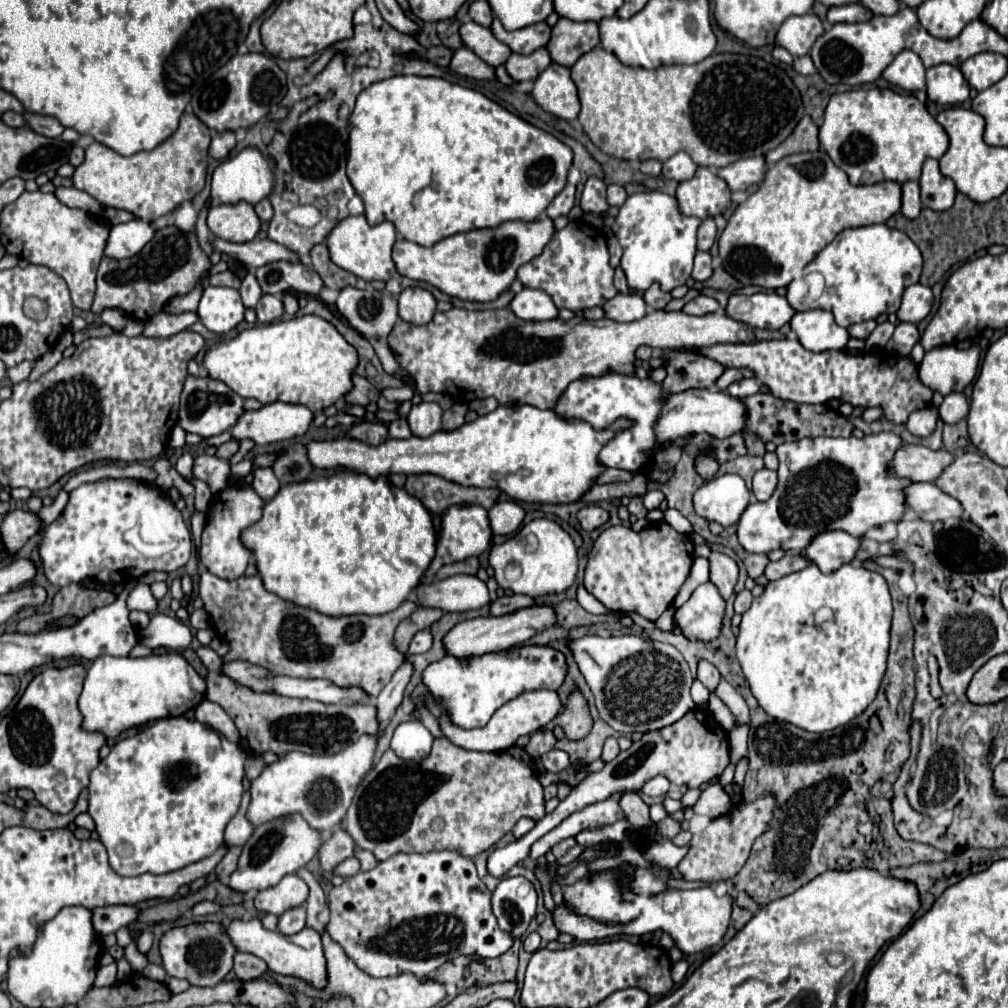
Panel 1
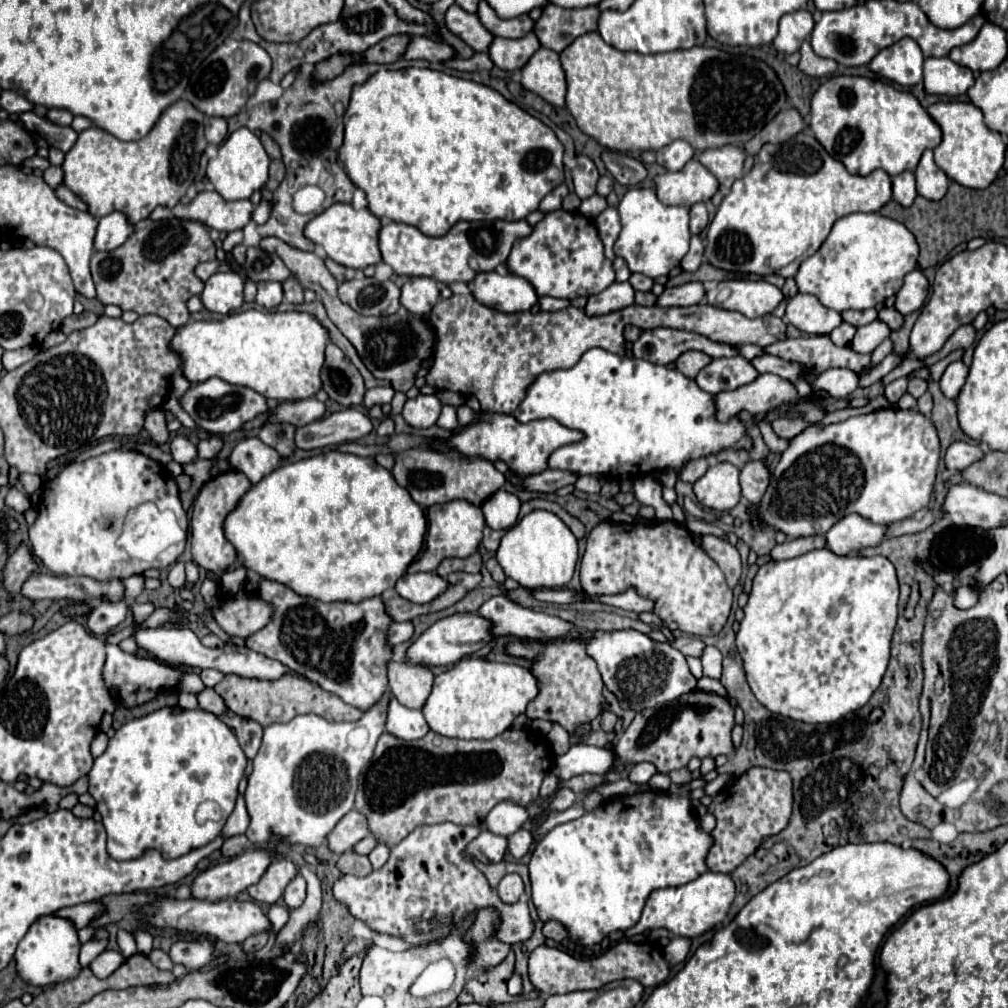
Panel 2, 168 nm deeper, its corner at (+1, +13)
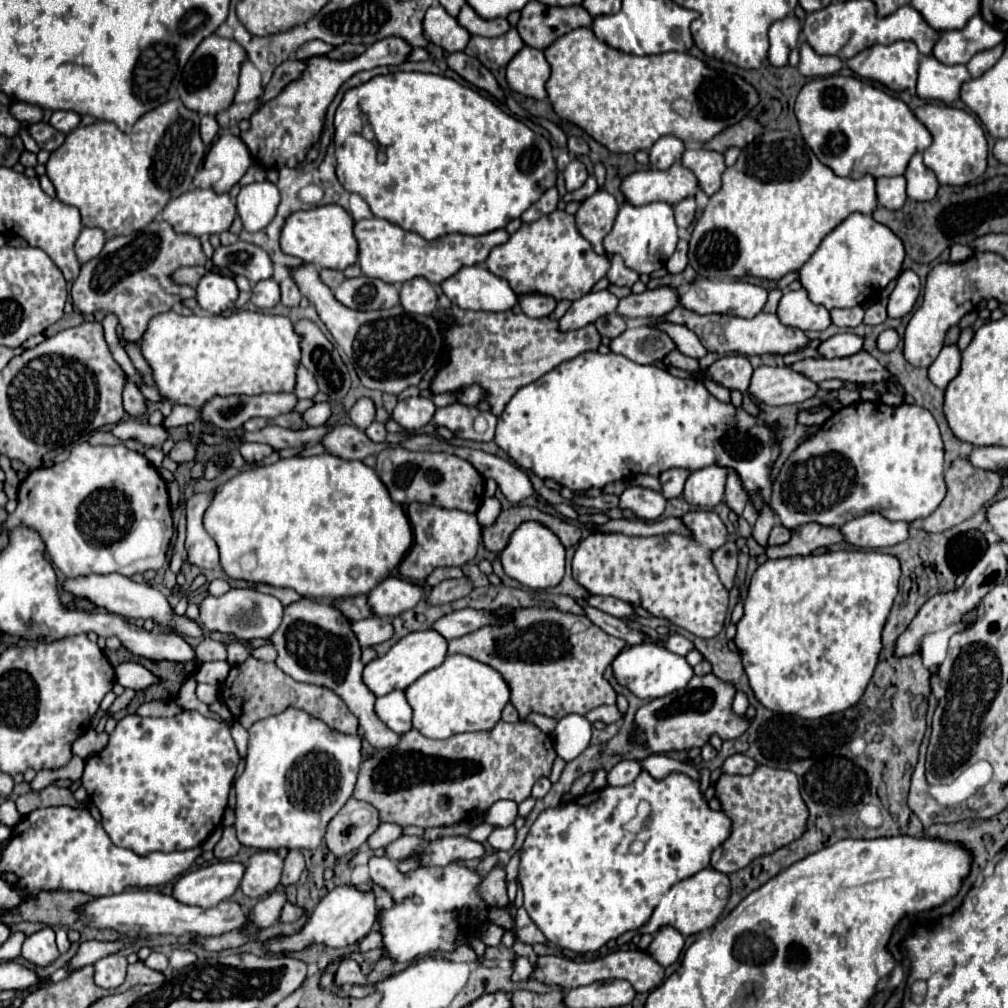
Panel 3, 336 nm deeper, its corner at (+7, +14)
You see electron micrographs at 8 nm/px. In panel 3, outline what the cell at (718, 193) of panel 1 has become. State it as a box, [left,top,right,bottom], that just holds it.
[621,162,697,206]

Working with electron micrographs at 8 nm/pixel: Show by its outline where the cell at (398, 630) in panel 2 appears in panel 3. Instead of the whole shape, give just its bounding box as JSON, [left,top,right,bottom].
[351,616,393,648]

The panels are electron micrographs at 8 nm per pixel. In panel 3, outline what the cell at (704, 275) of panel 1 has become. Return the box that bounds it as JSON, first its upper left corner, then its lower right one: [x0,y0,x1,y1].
[665,238,689,274]

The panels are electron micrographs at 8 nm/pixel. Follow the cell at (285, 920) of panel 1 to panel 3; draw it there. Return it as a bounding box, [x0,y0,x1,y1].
[281,850,305,888]

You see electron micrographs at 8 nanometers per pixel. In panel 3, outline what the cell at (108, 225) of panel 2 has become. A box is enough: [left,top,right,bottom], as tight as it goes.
[75,228,107,262]

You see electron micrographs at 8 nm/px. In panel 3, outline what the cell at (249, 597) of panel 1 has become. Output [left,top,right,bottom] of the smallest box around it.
[267,598,399,748]

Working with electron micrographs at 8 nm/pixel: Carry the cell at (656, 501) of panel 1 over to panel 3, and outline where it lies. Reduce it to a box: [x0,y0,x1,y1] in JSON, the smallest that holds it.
[619,486,667,520]

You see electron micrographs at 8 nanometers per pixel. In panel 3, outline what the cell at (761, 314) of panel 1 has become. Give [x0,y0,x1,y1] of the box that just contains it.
[679,280,767,318]

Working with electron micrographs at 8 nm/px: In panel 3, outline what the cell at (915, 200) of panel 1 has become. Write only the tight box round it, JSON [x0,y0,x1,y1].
[877,176,907,210]

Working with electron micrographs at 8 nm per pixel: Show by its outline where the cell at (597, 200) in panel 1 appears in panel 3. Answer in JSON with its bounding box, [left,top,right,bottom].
[563,160,587,192]

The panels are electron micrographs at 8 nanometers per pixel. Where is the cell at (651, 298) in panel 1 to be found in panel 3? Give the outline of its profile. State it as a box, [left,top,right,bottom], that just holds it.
[607,256,639,286]

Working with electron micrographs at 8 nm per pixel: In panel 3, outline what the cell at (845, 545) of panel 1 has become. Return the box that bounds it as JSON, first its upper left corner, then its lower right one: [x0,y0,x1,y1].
[839,512,907,548]

